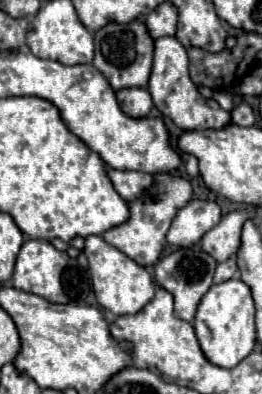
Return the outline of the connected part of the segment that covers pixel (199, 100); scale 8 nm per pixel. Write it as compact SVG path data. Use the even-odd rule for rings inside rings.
M166 36L154 42L154 62L152 62L152 74L148 82L148 92L154 100L154 106L182 130L222 128L230 124L230 114L222 110L214 98L206 100L196 94L196 84L188 76L186 48L176 38Z

